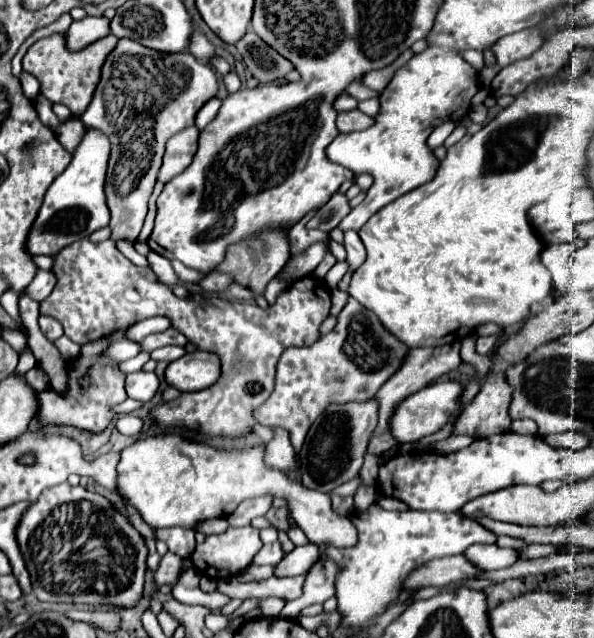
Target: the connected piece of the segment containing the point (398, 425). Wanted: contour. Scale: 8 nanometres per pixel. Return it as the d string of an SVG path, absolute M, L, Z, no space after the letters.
M435 381L425 389L409 395L409 399L401 401L395 415L389 421L389 431L399 443L411 443L421 437L437 433L447 423L459 417L459 397L463 393L463 383L459 381Z

